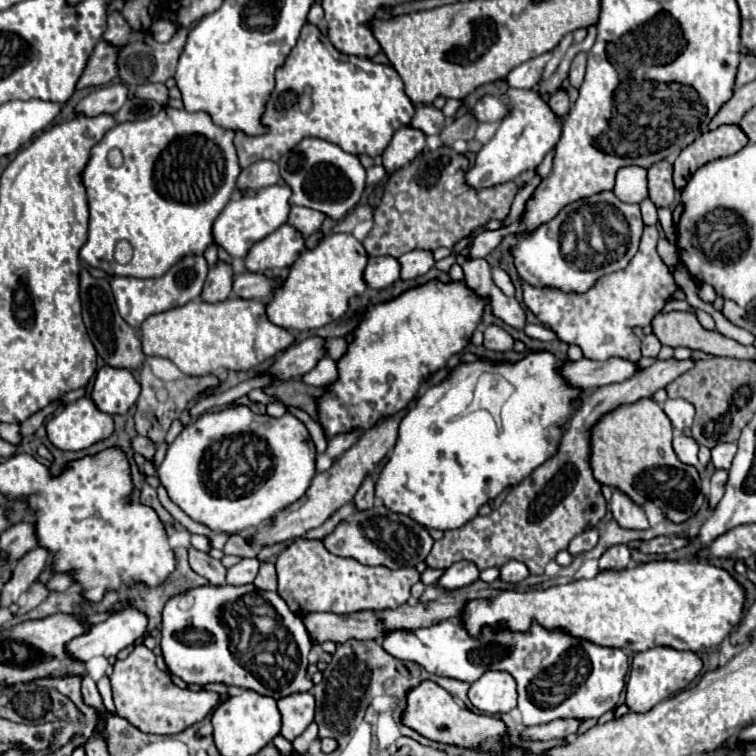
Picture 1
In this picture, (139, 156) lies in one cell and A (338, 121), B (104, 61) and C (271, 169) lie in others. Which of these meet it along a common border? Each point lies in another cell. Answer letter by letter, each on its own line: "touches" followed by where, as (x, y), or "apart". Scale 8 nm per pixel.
A: touches (236, 151)
B: apart
C: touches (236, 179)

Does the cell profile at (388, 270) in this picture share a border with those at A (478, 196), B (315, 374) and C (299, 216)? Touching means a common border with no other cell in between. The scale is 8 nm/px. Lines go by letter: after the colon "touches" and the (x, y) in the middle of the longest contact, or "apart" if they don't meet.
A: touches (382, 255)
B: apart
C: apart

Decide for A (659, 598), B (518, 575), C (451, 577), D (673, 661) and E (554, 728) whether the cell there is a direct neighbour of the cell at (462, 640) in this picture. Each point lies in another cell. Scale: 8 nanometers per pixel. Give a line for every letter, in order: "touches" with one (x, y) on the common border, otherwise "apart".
A: touches (540, 626)
B: apart
C: apart
D: touches (627, 675)
E: touches (552, 721)

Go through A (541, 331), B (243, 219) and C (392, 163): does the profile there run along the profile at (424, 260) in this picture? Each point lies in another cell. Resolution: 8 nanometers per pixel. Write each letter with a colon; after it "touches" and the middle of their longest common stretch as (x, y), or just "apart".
A: apart
B: apart
C: apart

